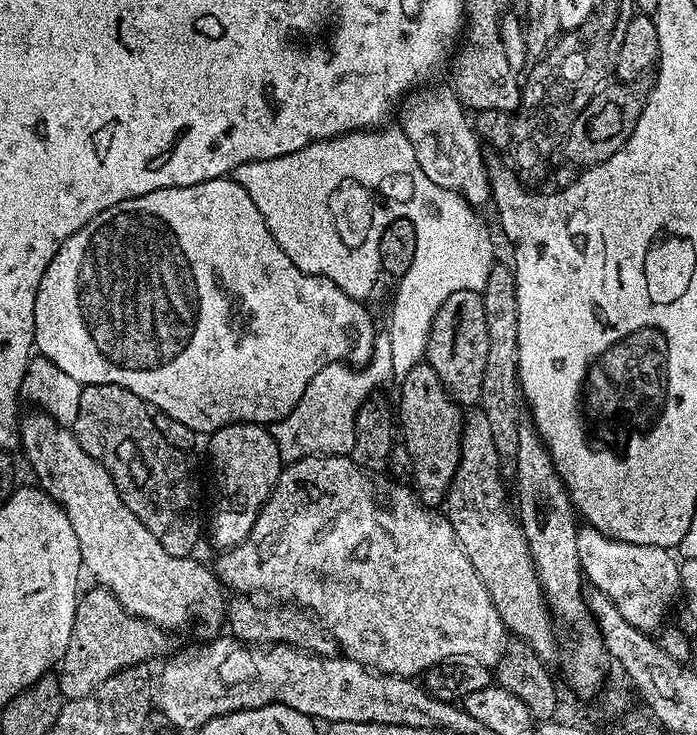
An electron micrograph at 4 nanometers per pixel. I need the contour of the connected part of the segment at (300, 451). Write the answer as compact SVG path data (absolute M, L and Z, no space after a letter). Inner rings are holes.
M386 328L379 329L376 333L374 346L371 350L371 357L367 363L360 367L354 367L347 363L336 361L327 364L307 383L302 398L294 406L286 418L277 421L269 427L269 432L278 446L279 456L283 463L292 463L304 457L349 455L354 446L356 437L357 412L375 392L376 386L382 386L393 377L392 351L390 334Z

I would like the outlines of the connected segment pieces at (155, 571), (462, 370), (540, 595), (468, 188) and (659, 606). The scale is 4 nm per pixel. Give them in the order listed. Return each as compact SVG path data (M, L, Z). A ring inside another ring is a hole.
M47 411L32 412L29 416L21 415L19 447L24 448L24 456L36 475L35 483L44 489L44 493L51 500L63 507L70 518L70 526L74 526L74 538L78 538L80 547L81 565L93 576L99 587L108 589L118 598L118 602L140 620L148 620L161 630L169 633L179 628L188 628L193 624L200 628L204 638L212 638L221 631L226 620L226 596L222 591L222 584L215 571L204 564L199 564L192 556L175 556L150 534L148 527L122 502L110 474L76 440L76 434L71 427L59 424L55 416L48 415Z
M474 290L450 294L442 303L430 326L423 359L438 374L452 399L461 406L479 405L482 374L486 371L486 354L490 333L486 330L486 306L483 295Z
M479 410L469 411L465 415L464 429L460 435L458 470L454 474L452 485L448 488L446 515L466 558L470 558L470 566L474 566L474 570L478 570L478 578L482 578L482 586L486 586L486 590L494 602L494 610L498 610L498 614L502 618L504 628L512 633L515 639L527 642L536 656L548 662L551 661L551 656L555 652L557 655L558 652L556 632L552 629L554 617L540 585L540 579L530 554L530 546L526 542L523 530L520 529L519 519L510 507L509 493L508 496L504 493L504 480L500 477L500 467L502 467L502 461L498 452L494 450L494 437L492 437L490 422L487 420L486 414Z
M447 83L440 84L429 92L420 91L413 91L403 101L398 112L398 124L403 128L410 146L414 146L414 158L418 158L422 174L426 174L430 182L457 192L473 208L483 209L483 204L487 205L491 201L492 191L488 185L486 158L484 154L480 154L482 141L476 134L469 113Z
M587 526L581 527L578 531L578 558L585 581L591 587L602 590L606 598L610 598L610 602L618 606L619 613L622 614L622 618L626 618L626 622L630 622L630 626L649 634L655 633L665 623L663 620L667 618L672 603L675 600L677 603L680 596L680 565L677 557L674 558L672 555L669 549L622 542Z

